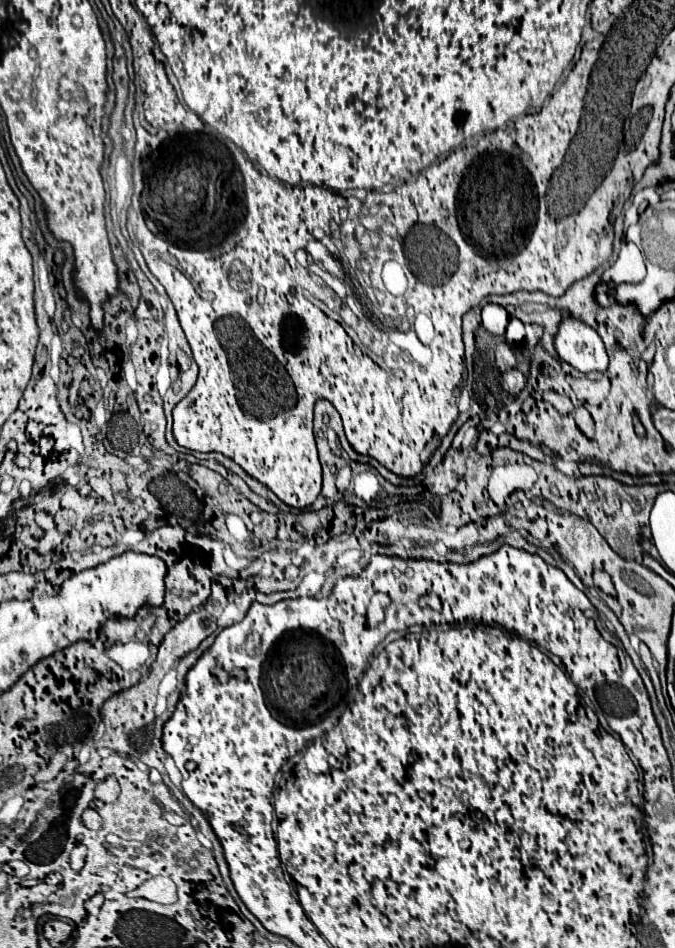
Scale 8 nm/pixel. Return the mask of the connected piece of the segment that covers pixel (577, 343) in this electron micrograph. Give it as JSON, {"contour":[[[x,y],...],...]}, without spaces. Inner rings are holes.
{"contour":[[[576,318],[562,320],[554,346],[560,358],[580,372],[604,372],[608,368],[608,354],[602,338],[590,326]]]}

